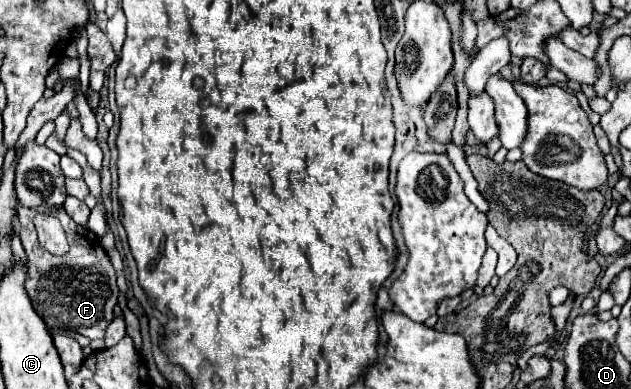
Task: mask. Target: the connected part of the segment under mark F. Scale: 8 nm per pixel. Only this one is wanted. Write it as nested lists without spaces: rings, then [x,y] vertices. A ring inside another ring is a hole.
[[[17,205],[17,221],[19,221],[19,237],[25,247],[29,259],[29,277],[25,283],[27,295],[31,305],[35,307],[37,315],[45,321],[49,329],[57,331],[75,331],[89,339],[103,339],[105,329],[111,323],[113,307],[117,305],[117,283],[115,283],[115,269],[99,243],[99,237],[89,231],[87,227],[77,225],[63,207],[57,209],[57,217],[67,233],[69,251],[67,255],[51,255],[45,251],[35,233],[33,219],[37,211]]]

